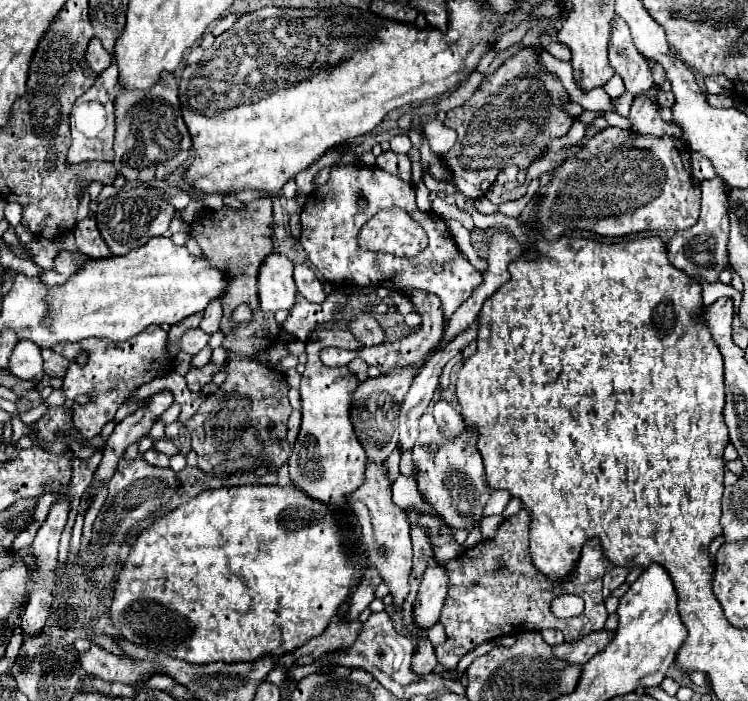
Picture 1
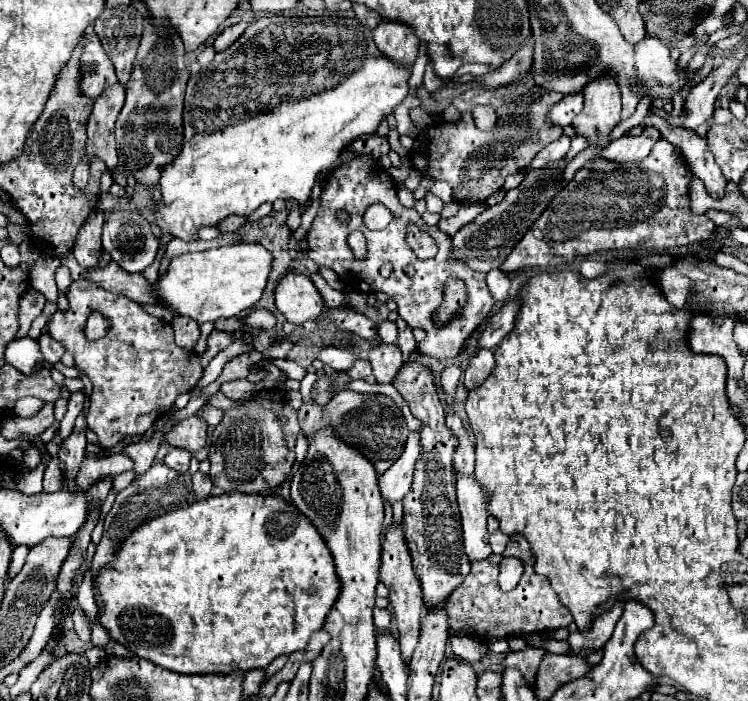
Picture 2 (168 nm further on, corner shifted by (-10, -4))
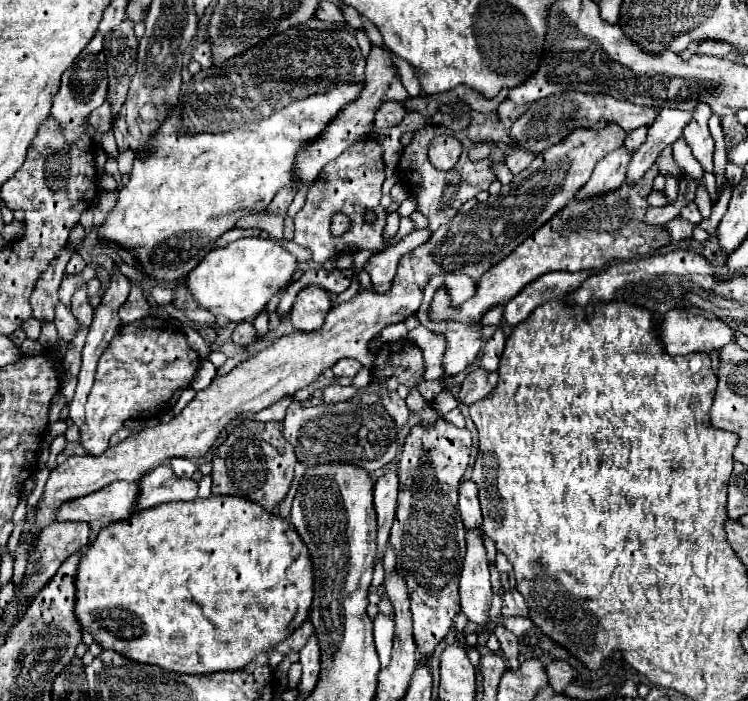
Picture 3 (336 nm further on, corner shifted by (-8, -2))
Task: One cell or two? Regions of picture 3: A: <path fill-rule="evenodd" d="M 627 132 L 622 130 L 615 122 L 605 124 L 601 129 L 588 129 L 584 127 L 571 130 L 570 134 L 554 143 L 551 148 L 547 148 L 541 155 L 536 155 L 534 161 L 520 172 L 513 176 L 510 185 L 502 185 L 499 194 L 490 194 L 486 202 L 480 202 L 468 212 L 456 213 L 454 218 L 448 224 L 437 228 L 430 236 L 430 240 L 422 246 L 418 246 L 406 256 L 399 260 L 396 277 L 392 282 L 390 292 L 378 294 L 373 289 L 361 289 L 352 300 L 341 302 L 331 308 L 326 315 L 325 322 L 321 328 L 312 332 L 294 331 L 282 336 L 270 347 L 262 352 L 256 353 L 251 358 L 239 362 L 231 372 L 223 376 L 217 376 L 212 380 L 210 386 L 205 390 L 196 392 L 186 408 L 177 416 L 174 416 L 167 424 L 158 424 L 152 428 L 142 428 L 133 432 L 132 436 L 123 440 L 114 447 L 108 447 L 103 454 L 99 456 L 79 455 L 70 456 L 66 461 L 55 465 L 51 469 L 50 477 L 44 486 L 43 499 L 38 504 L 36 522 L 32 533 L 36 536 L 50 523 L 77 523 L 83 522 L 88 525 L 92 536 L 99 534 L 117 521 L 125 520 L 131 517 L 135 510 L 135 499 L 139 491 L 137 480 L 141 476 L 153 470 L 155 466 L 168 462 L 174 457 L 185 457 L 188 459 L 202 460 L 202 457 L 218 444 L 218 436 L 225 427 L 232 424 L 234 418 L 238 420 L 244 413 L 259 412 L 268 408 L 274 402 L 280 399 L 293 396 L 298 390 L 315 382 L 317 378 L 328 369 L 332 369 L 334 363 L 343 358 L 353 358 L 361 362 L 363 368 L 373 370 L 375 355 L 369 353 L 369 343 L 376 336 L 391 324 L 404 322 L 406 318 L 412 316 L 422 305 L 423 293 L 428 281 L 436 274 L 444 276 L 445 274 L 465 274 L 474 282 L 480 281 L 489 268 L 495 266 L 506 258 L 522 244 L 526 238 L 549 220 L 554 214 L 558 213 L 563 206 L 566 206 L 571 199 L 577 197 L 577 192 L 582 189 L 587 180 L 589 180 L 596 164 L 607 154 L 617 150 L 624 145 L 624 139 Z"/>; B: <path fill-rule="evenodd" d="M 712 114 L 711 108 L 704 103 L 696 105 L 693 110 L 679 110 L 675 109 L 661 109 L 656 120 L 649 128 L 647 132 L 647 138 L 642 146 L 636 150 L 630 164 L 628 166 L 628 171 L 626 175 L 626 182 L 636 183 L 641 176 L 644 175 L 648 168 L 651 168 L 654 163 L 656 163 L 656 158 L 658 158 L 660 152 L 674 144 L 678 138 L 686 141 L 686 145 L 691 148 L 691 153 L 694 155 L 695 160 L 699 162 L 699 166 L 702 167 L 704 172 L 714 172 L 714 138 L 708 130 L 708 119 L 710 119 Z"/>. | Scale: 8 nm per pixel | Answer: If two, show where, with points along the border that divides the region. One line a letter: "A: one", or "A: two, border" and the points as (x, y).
A: two, border (136, 481), (112, 481), (91, 493), (64, 500), (55, 508), (52, 518), (53, 522)
B: two, border (694, 109), (689, 122), (681, 131), (681, 136)

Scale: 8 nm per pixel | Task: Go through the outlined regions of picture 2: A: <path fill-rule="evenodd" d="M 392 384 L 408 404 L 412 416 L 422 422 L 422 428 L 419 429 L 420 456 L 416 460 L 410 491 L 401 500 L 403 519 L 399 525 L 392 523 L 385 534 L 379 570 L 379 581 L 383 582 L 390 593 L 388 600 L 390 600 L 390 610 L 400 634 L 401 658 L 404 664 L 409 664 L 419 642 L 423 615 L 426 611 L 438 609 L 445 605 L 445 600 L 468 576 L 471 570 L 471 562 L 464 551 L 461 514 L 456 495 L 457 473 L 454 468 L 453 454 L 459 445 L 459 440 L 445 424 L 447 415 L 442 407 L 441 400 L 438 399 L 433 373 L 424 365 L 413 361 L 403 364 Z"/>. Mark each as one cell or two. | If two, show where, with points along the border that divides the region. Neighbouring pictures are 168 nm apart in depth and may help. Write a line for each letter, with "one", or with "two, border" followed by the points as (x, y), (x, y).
A: two, border (401, 523), (403, 539), (407, 545), (413, 572), (420, 586), (421, 600), (426, 610)

